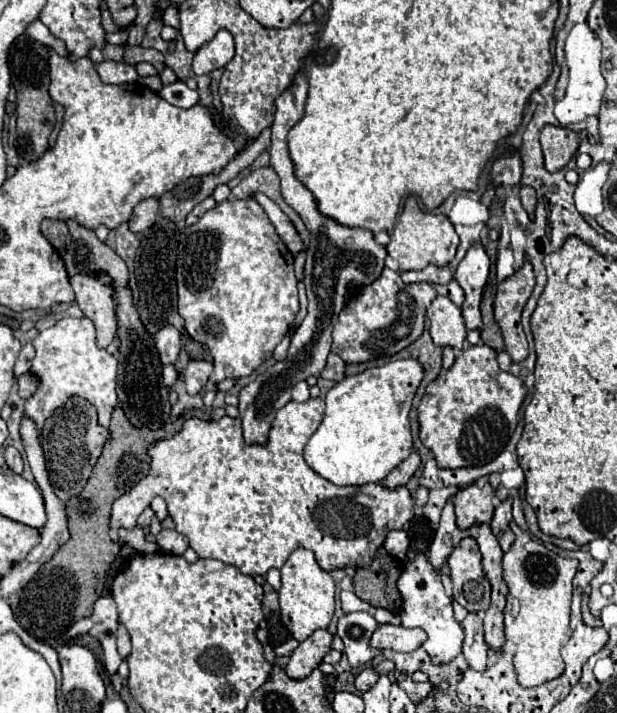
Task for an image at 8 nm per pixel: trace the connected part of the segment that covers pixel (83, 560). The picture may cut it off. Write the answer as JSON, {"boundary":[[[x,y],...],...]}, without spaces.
{"boundary":[[[117,407],[113,411],[113,417],[111,417],[111,425],[109,425],[109,441],[105,443],[105,449],[91,473],[91,479],[89,483],[85,485],[85,489],[81,491],[79,497],[73,497],[67,501],[67,525],[69,525],[69,541],[63,543],[59,547],[59,551],[53,555],[51,561],[47,561],[39,573],[25,585],[25,589],[21,591],[19,595],[19,603],[17,607],[13,609],[15,613],[15,619],[19,621],[19,625],[29,633],[33,635],[35,639],[41,639],[41,641],[47,641],[49,637],[55,637],[59,633],[63,633],[65,629],[69,629],[75,621],[83,619],[83,617],[89,617],[93,613],[93,603],[99,599],[99,595],[103,593],[103,587],[105,587],[105,577],[107,577],[107,571],[111,567],[111,563],[119,557],[119,545],[109,537],[109,519],[111,519],[111,505],[115,503],[117,497],[121,497],[123,493],[127,493],[133,485],[137,485],[147,473],[149,473],[149,463],[151,463],[151,457],[147,455],[147,449],[159,439],[155,435],[151,435],[149,429],[137,429],[129,423],[129,419],[125,417],[123,409]]]}

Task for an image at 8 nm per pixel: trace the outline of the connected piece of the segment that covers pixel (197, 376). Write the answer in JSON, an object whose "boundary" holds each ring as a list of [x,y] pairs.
{"boundary":[[[191,359],[187,369],[185,369],[185,375],[183,375],[187,393],[189,395],[201,393],[203,387],[207,385],[207,381],[209,381],[211,371],[213,371],[213,365],[209,361],[195,361],[195,359]]]}

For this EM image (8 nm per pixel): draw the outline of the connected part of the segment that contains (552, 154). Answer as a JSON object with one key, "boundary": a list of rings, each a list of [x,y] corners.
{"boundary":[[[545,125],[541,131],[541,145],[545,155],[545,169],[553,173],[563,169],[571,161],[571,157],[577,153],[579,137],[575,131],[567,127]]]}

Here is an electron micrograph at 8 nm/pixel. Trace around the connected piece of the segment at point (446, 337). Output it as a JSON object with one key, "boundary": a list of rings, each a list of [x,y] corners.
{"boundary":[[[437,295],[431,303],[431,337],[433,343],[439,347],[453,347],[461,349],[467,329],[463,323],[461,309],[447,297]]]}

